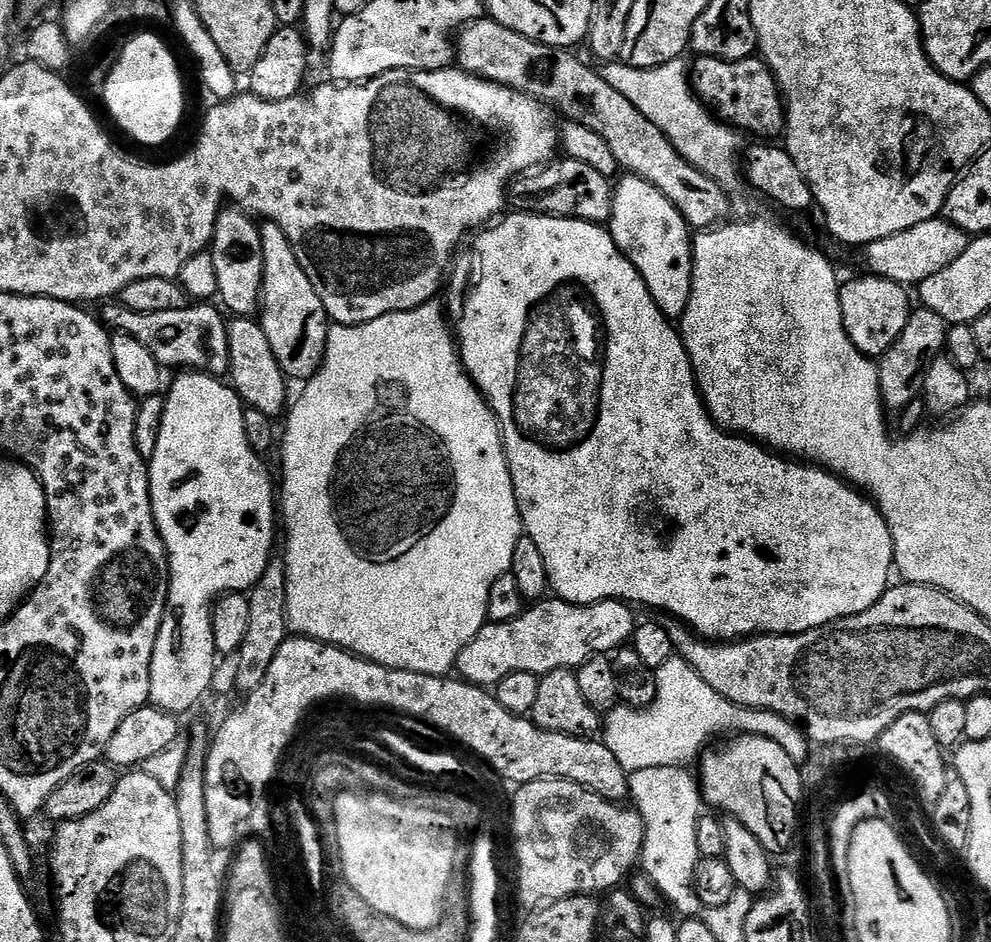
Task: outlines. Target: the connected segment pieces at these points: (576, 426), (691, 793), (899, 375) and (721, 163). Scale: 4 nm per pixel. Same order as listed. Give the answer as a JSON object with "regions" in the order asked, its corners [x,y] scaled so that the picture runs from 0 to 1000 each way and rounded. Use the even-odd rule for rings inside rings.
{"regions":[[[[528,223],[518,226],[518,229],[510,228],[499,240],[489,241],[479,252],[476,268],[480,273],[476,276],[476,294],[472,297],[472,315],[468,318],[464,341],[459,341],[458,356],[468,394],[480,407],[480,413],[487,418],[505,449],[525,555],[551,597],[554,625],[572,641],[582,643],[603,641],[606,637],[629,637],[638,643],[651,641],[654,645],[674,650],[670,652],[687,658],[711,679],[724,682],[738,682],[764,673],[793,675],[800,671],[816,671],[841,658],[878,648],[878,643],[896,627],[896,603],[898,607],[902,599],[896,555],[879,530],[824,494],[784,482],[718,447],[702,410],[702,398],[698,395],[689,359],[679,341],[666,332],[660,316],[656,316],[656,308],[652,308],[652,299],[648,299],[641,282],[626,269],[613,241],[590,234],[573,234],[569,229],[547,229]]],[[[659,813],[657,817],[635,820],[634,839],[637,852],[650,874],[650,893],[644,914],[649,929],[662,938],[667,952],[675,955],[687,968],[687,973],[702,975],[708,968],[700,942],[702,920],[708,912],[702,872],[708,864],[708,842],[705,827],[694,818],[690,813]]],[[[928,325],[920,330],[906,363],[902,363],[895,376],[886,382],[888,421],[892,425],[893,434],[912,433],[929,424],[938,384],[954,373],[958,347],[956,342],[947,338],[947,333],[942,333],[942,329]]],[[[689,63],[677,64],[663,72],[641,72],[629,66],[614,66],[608,69],[607,80],[624,100],[632,100],[660,134],[664,134],[676,146],[676,151],[708,185],[732,189],[745,183],[745,167],[748,165],[748,141],[738,132],[724,127],[698,93],[695,69]]]]}

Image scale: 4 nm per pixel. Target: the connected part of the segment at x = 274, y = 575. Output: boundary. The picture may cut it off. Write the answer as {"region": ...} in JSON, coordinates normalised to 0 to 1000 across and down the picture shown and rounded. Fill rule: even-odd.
{"region":[[[275,592],[270,598],[264,614],[260,614],[257,624],[253,625],[250,638],[252,639],[252,666],[248,669],[248,677],[244,682],[240,693],[240,720],[238,735],[249,737],[264,728],[272,703],[276,703],[276,694],[281,694],[281,686],[290,679],[293,674],[291,665],[291,636],[289,635],[289,605],[286,593]]]}

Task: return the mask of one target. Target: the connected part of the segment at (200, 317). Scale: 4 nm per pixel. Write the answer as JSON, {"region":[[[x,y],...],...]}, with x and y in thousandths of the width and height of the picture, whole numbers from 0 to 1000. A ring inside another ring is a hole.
{"region":[[[120,321],[106,322],[104,327],[103,340],[110,349],[138,360],[166,392],[197,393],[219,401],[233,392],[231,341],[226,340],[227,332],[217,322],[198,321],[184,329],[166,329],[163,333],[139,333],[139,329],[131,329]]]}

